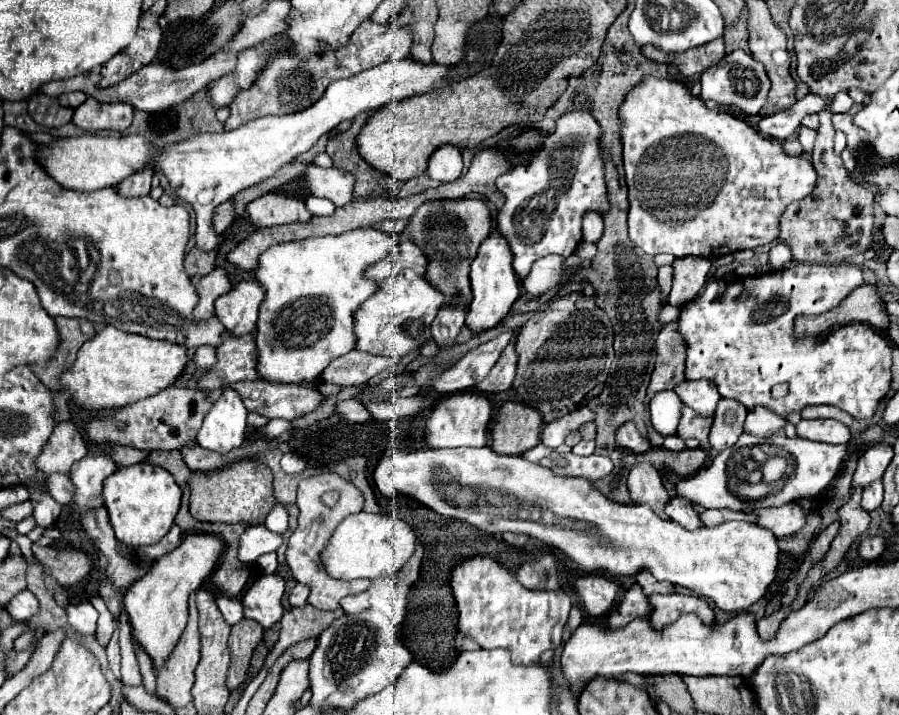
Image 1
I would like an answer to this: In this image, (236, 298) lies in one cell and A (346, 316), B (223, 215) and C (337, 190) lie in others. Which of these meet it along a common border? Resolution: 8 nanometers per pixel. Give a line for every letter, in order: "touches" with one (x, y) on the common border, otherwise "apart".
A: touches (261, 301)
B: apart
C: apart

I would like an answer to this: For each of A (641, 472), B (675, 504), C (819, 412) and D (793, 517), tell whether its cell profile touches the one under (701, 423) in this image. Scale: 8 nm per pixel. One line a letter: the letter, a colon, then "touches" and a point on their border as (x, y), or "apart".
A: apart
B: apart
C: apart
D: apart

